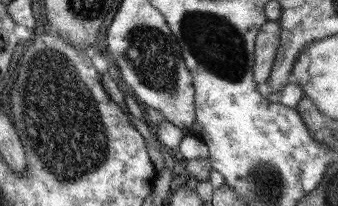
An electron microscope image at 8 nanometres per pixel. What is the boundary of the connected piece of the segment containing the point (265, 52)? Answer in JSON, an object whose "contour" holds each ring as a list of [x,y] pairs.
{"contour":[[[267,20],[257,33],[253,72],[259,88],[261,88],[262,84],[266,83],[272,71],[279,46],[280,35],[281,25],[278,21],[272,20]]]}

